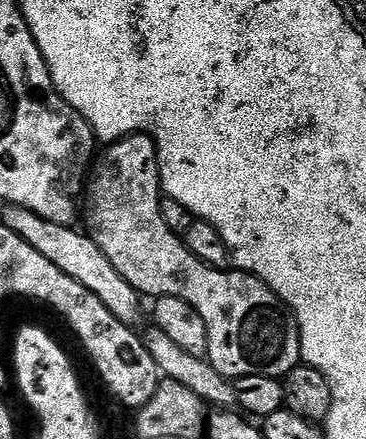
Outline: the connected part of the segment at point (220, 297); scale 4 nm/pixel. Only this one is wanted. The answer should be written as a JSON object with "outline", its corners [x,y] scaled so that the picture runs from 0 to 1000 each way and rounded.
{"outline":[[[350,308],[320,317],[287,337],[290,346],[265,355],[240,399],[240,424],[230,435],[230,499],[246,542],[273,558],[284,585],[306,595],[317,622],[361,649],[380,674],[410,672],[413,683],[448,677],[492,677],[514,686],[568,747],[568,815],[590,850],[631,868],[656,859],[719,854],[746,863],[770,863],[787,847],[825,827],[820,759],[814,733],[790,699],[743,667],[697,626],[678,626],[648,613],[574,608],[516,572],[505,551],[475,533],[437,485],[448,451],[443,405],[432,392],[432,330],[407,308]]]}

